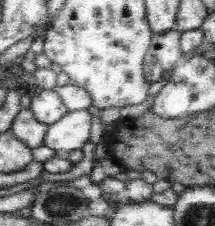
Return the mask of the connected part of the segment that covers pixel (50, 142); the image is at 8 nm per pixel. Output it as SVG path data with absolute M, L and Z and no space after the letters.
M87 110L68 111L56 124L48 125L44 145L59 154L83 149L91 137L93 115Z

